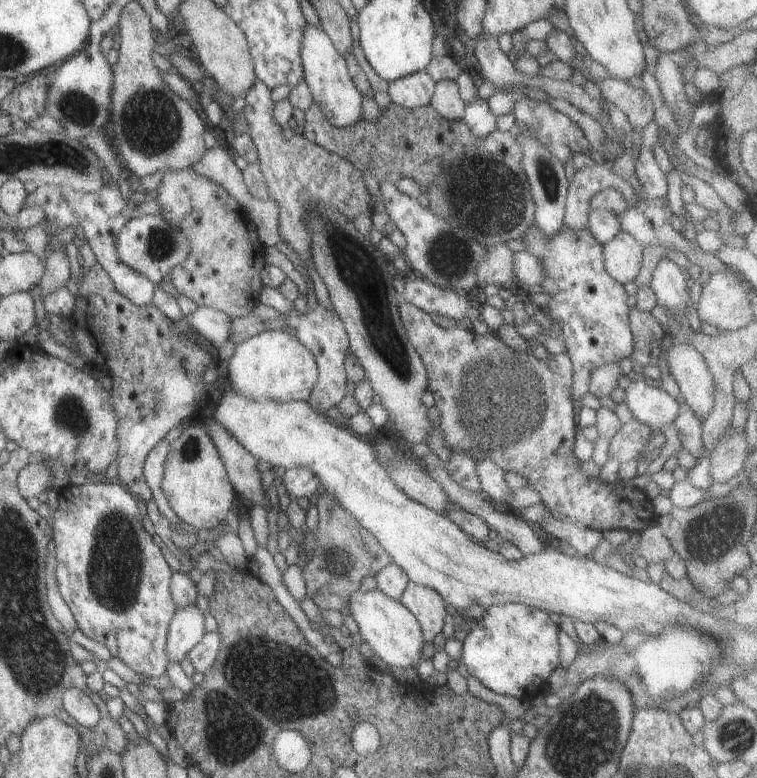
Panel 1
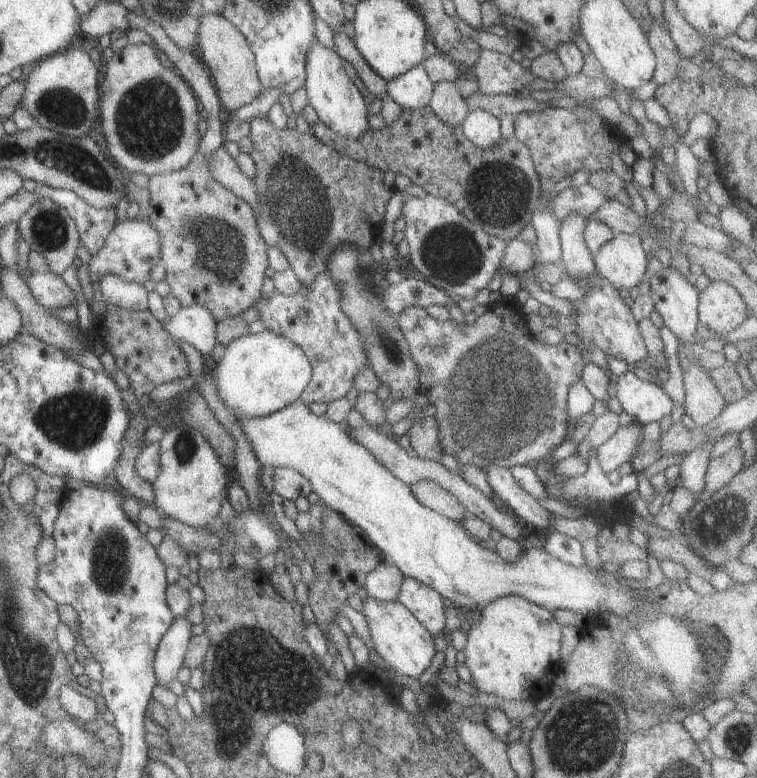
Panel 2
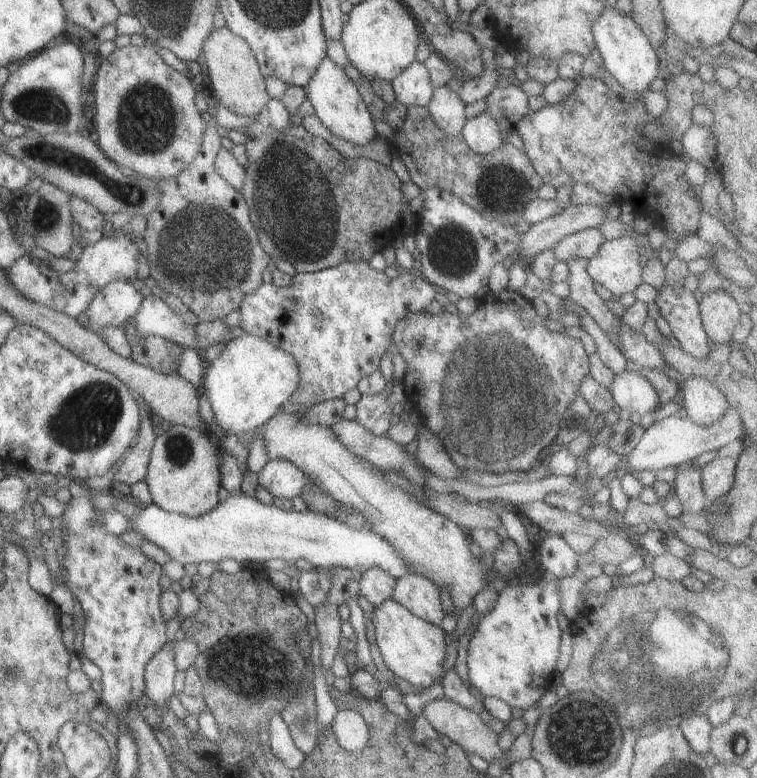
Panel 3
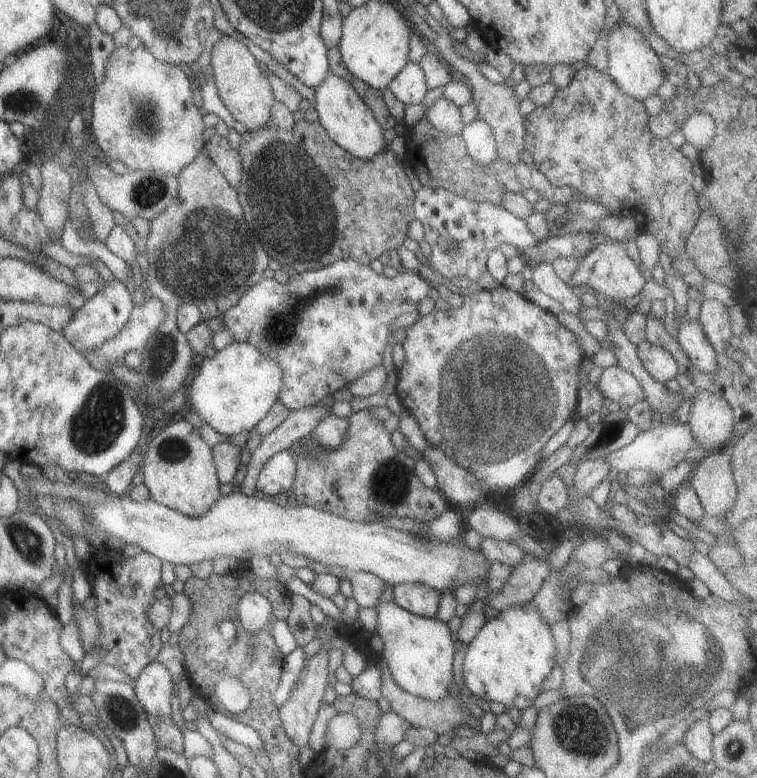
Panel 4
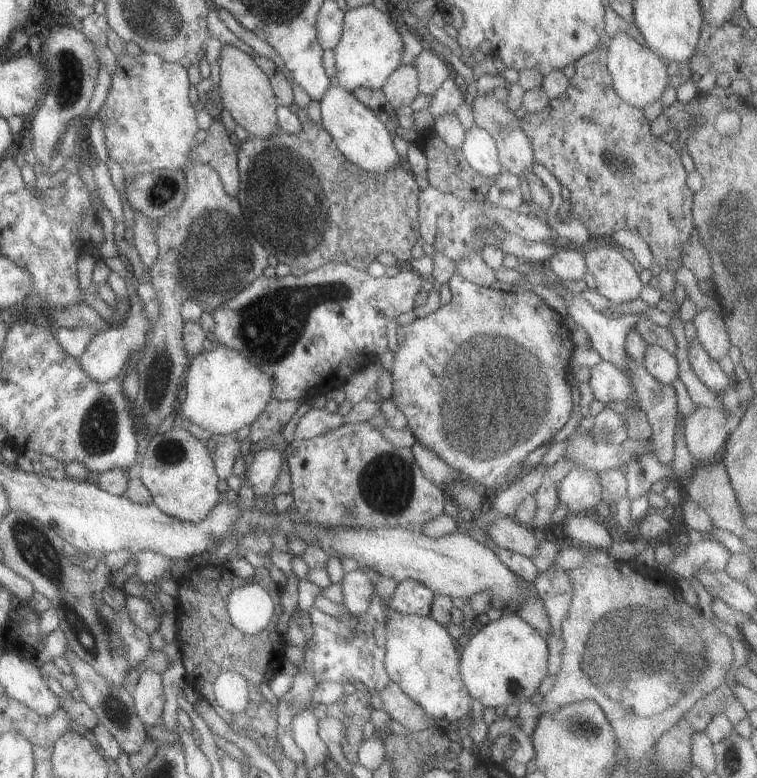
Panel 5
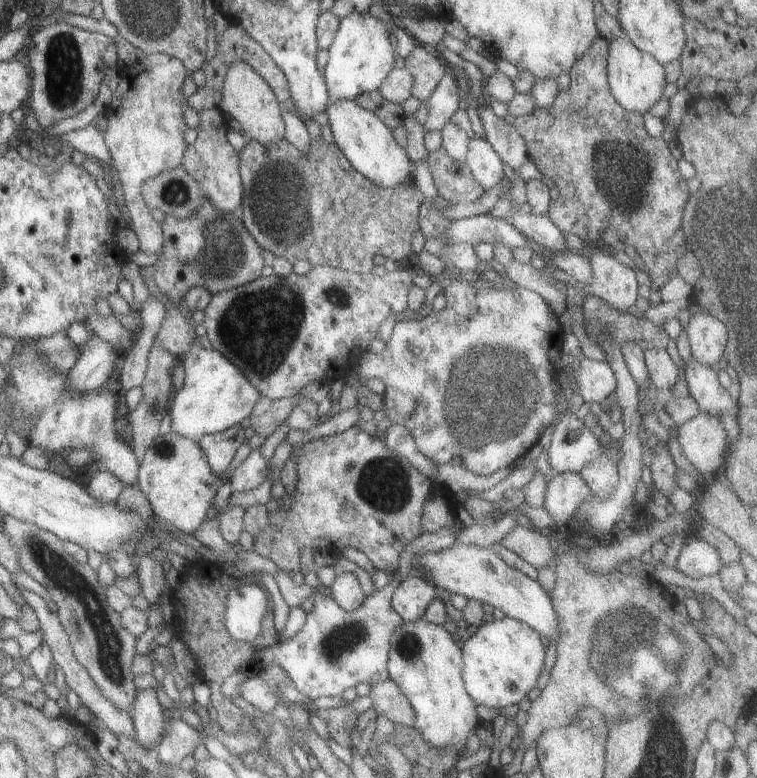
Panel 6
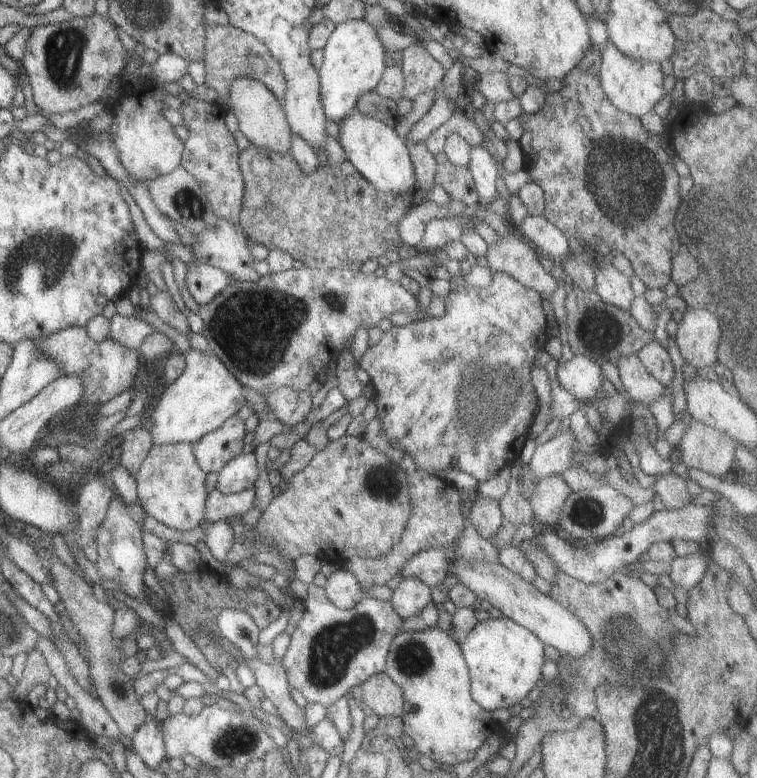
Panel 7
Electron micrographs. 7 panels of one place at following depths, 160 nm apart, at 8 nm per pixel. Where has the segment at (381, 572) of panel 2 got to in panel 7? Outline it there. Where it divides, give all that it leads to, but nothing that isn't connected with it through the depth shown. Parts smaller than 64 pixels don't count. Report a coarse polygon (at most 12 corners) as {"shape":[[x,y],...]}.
{"shape":[[343,567],[326,576],[329,602],[350,609],[365,595]]}

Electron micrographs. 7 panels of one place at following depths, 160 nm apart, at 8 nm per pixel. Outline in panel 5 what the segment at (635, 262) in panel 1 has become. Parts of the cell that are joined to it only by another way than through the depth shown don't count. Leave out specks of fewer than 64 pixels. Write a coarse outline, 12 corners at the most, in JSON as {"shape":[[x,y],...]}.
{"shape":[[611,242],[583,249],[583,282],[627,308],[640,293],[638,269]]}

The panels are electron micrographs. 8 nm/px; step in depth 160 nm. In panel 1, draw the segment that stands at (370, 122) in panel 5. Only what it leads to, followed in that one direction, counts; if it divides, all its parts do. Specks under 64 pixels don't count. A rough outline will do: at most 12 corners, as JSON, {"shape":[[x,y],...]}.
{"shape":[[321,27],[302,28],[302,81],[333,126],[361,118],[361,95]]}

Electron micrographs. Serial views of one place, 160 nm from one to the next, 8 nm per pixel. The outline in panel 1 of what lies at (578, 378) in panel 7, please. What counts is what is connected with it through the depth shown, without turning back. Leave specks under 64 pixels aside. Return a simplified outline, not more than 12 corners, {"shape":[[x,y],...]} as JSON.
{"shape":[[639,377],[622,402],[650,429],[671,424],[680,405]]}

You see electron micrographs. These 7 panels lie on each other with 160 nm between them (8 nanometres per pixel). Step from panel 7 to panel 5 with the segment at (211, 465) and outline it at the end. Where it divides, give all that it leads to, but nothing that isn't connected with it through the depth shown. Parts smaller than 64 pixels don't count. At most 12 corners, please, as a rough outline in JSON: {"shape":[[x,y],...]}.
{"shape":[[236,433],[212,434],[204,444],[217,479],[231,475]]}

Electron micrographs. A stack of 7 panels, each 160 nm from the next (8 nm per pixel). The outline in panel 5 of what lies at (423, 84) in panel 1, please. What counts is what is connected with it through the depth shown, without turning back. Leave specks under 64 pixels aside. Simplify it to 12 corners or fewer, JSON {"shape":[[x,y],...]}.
{"shape":[[413,66],[395,68],[380,92],[393,108],[418,95]]}

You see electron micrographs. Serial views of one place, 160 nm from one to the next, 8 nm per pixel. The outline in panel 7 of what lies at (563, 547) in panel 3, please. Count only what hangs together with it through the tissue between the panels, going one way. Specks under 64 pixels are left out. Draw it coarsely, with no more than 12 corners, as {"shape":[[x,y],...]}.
{"shape":[[503,616],[458,645],[473,702],[508,709],[537,687],[544,644]]}

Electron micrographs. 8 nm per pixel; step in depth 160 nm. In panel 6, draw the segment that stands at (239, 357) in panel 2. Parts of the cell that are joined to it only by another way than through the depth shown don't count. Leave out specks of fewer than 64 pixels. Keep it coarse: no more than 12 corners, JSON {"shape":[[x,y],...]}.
{"shape":[[194,341],[168,404],[171,431],[239,425],[261,396],[213,348]]}

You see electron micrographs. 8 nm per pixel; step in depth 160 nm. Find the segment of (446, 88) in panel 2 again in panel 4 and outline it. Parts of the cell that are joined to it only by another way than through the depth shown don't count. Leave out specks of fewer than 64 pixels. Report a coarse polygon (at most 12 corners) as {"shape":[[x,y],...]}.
{"shape":[[443,96],[424,117],[448,137],[463,126],[458,106]]}

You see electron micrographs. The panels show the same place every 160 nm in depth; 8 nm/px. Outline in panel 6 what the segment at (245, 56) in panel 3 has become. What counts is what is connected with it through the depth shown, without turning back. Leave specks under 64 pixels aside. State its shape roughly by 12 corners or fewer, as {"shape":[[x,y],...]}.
{"shape":[[247,63],[226,70],[218,108],[245,137],[284,138],[282,106]]}

